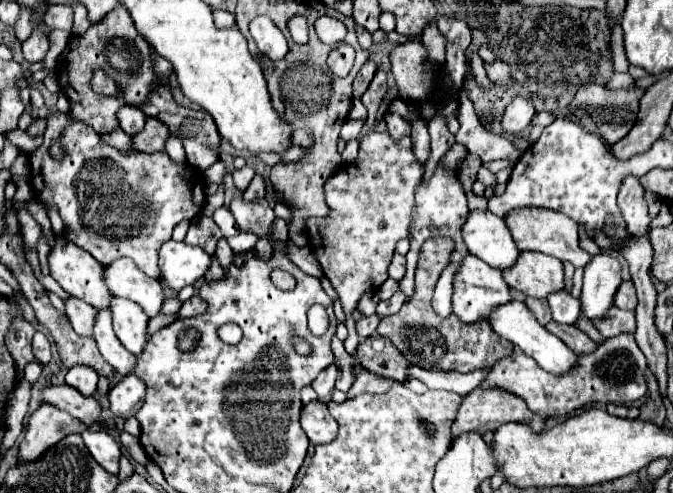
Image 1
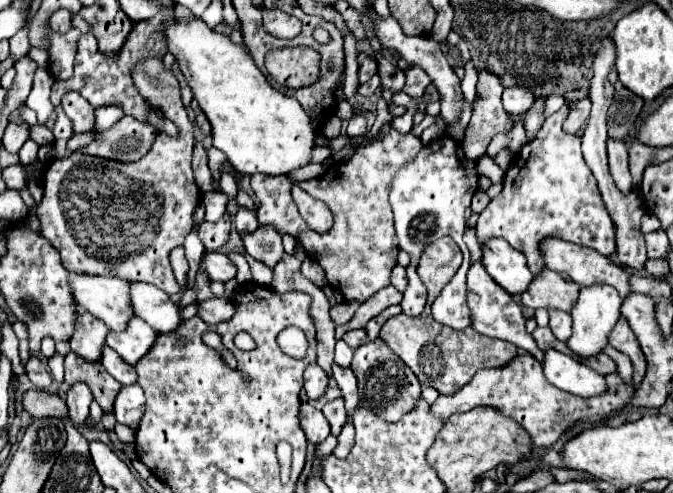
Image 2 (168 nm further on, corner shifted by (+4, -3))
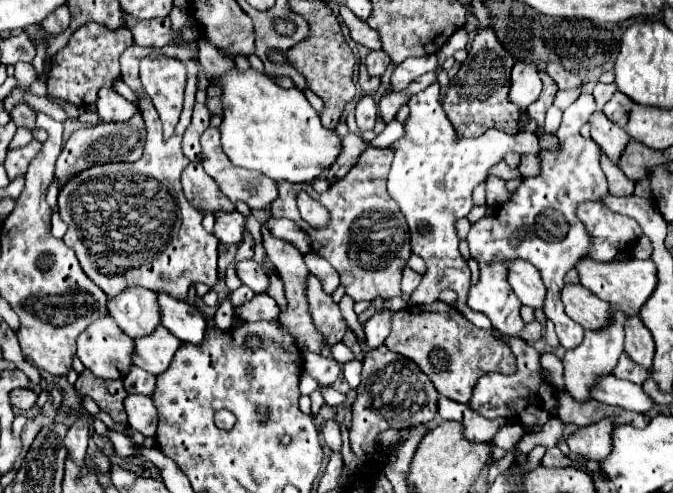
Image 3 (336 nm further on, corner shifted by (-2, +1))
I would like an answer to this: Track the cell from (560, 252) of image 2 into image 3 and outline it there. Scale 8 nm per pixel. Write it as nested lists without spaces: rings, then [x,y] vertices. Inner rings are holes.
[[[584,256],[576,262],[580,284],[594,292],[598,298],[616,304],[628,316],[638,316],[642,304],[656,288],[656,266],[652,260],[616,260],[616,262],[598,262],[590,256]]]

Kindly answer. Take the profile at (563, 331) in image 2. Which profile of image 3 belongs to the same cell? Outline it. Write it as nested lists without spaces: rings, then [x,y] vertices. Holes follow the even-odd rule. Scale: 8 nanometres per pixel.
[[[578,98],[564,110],[562,124],[556,132],[558,148],[540,150],[540,174],[524,178],[518,190],[512,192],[512,198],[504,202],[504,206],[498,206],[494,214],[474,222],[468,232],[470,254],[480,264],[492,260],[512,260],[522,256],[538,268],[542,282],[546,286],[544,312],[556,324],[556,334],[564,348],[576,348],[584,338],[584,328],[564,312],[564,306],[560,302],[560,290],[564,286],[564,277],[570,266],[574,266],[578,258],[586,256],[592,246],[588,230],[576,216],[576,208],[582,202],[588,200],[602,202],[604,196],[608,196],[608,182],[600,168],[602,150],[592,138],[584,138],[580,134],[580,128],[586,122],[588,122],[588,112],[580,112],[580,98]],[[552,212],[558,212],[568,224],[568,230],[562,238],[556,238],[556,234],[552,234]],[[524,242],[532,246],[528,248],[526,256],[524,250],[520,254],[520,246],[526,246]]]

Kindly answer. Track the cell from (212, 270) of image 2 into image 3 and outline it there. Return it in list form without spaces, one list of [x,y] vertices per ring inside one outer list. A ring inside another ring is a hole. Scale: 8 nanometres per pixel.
[[[240,260],[240,264],[236,264],[236,274],[242,280],[242,284],[250,286],[256,294],[266,292],[268,288],[268,278],[266,272],[260,264],[256,264],[254,260]]]

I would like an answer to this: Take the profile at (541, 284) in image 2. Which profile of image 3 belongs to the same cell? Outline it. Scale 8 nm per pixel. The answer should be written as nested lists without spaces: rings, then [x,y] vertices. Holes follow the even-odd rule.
[[[564,284],[560,298],[566,314],[578,324],[582,324],[586,330],[606,326],[610,318],[608,302],[592,296],[592,292],[588,292],[582,284]]]

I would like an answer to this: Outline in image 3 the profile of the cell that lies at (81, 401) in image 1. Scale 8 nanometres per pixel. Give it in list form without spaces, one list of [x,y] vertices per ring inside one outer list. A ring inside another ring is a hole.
[[[16,388],[10,392],[10,400],[16,408],[20,410],[28,410],[32,406],[36,406],[36,400],[38,400],[38,392],[32,390],[32,388]]]

